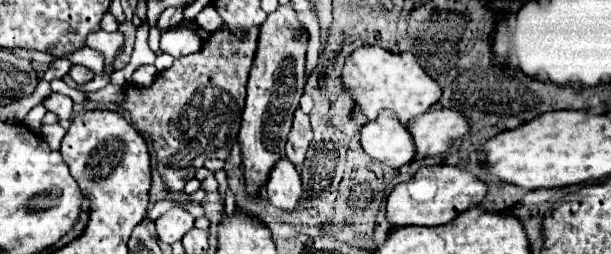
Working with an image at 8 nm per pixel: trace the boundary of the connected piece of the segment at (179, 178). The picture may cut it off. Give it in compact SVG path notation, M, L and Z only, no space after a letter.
M259 26L251 28L245 40L237 40L229 30L215 30L205 46L189 56L177 58L169 70L163 70L149 88L127 84L123 94L125 100L119 110L129 112L135 128L149 138L157 154L157 172L169 192L181 192L185 184L195 176L207 158L225 160L231 154L233 144L237 144L237 132L241 128L241 112L245 106L245 84L251 68L251 60L257 48Z

